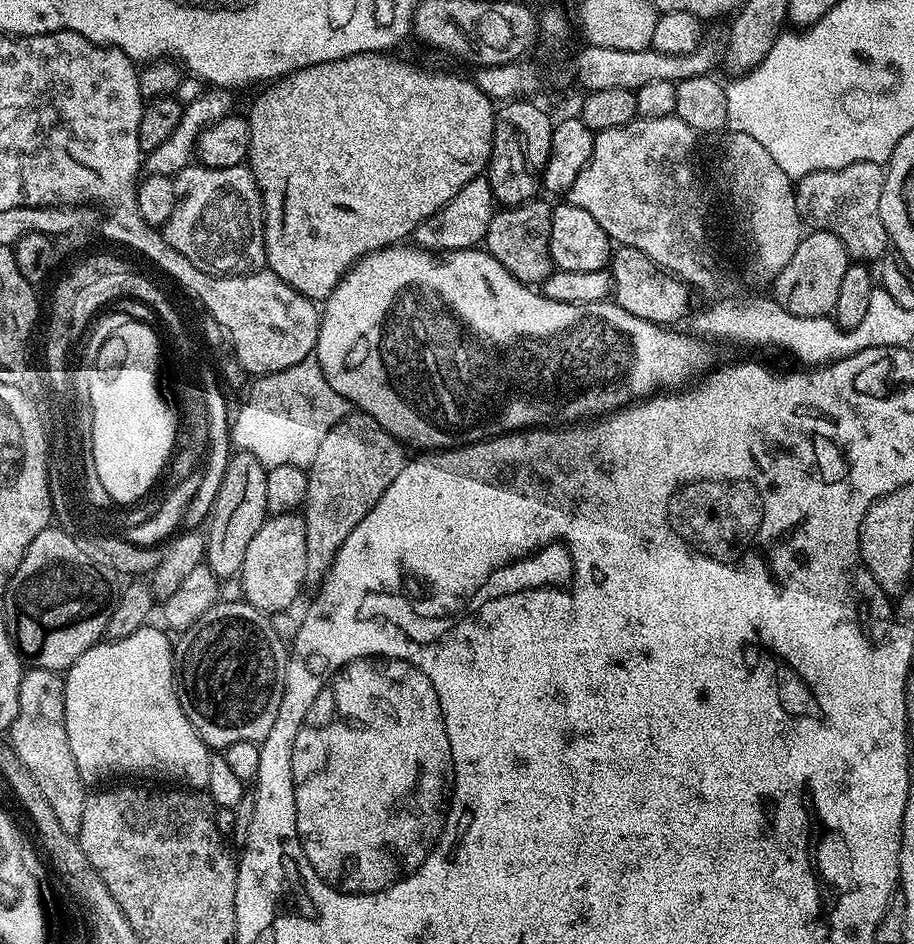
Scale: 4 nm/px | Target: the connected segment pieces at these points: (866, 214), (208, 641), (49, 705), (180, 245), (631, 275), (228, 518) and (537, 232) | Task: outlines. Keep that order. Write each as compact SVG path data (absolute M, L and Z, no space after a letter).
M854 162L838 170L818 170L795 181L796 205L801 221L834 234L856 262L879 261L889 251L890 241L880 217L880 199L885 169L874 162Z
M228 600L225 604L224 601L218 602L206 610L194 626L179 633L174 644L172 674L176 697L180 699L186 718L190 718L197 734L212 750L229 748L234 742L263 742L278 718L278 706L282 706L284 697L289 649L280 641L275 626L265 613L258 611L253 604L237 600Z
M29 667L21 675L18 690L18 718L14 718L10 735L12 735L10 743L13 750L38 782L39 789L50 802L62 830L75 838L79 837L86 785L78 774L74 754L70 754L70 738L66 738L64 676L61 673Z
M244 164L229 168L189 166L176 173L174 190L176 205L162 225L162 235L178 254L211 276L244 274L265 267L264 203L251 168Z
M623 246L617 247L613 251L610 261L610 271L612 273L612 296L622 310L634 314L634 318L646 318L646 322L663 324L665 326L676 326L682 318L686 318L690 309L693 307L692 296L688 293L689 285L678 276L673 276L671 272L665 272L642 250L634 250Z
M237 451L229 459L212 515L206 524L206 563L217 578L235 577L239 573L246 546L250 546L254 534L262 530L264 521L269 517L266 506L267 477L268 469L264 463L250 452Z
M533 198L516 208L507 206L493 211L482 244L490 255L511 274L529 286L543 286L552 277L554 265L550 254L550 218L553 205Z

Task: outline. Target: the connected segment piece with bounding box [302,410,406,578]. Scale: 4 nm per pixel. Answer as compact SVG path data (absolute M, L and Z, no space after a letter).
M359 410L339 420L334 430L322 438L322 446L318 446L318 454L314 454L314 462L306 470L308 489L302 509L309 577L323 577L332 567L342 542L350 538L350 530L354 530L354 526L374 510L378 498L386 494L386 486L402 474L406 463L404 452L405 445L378 426L374 418Z

